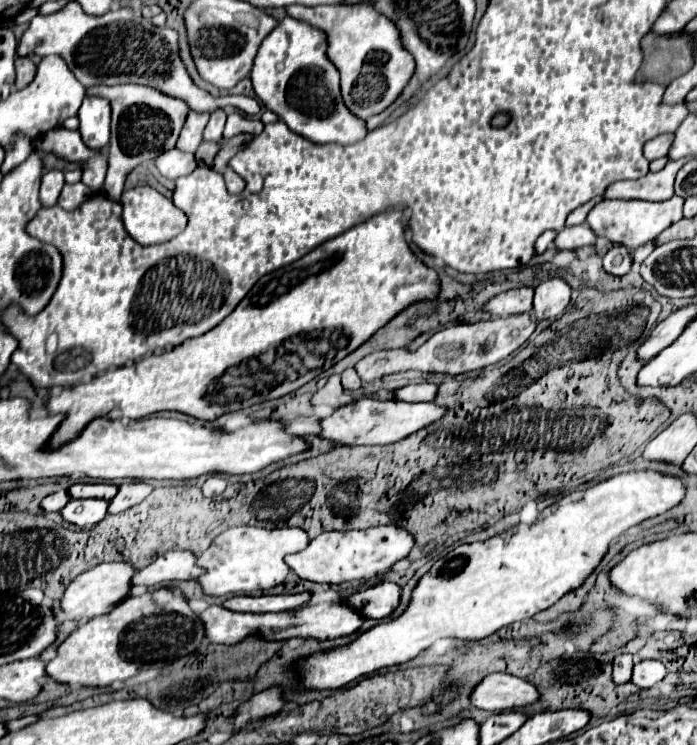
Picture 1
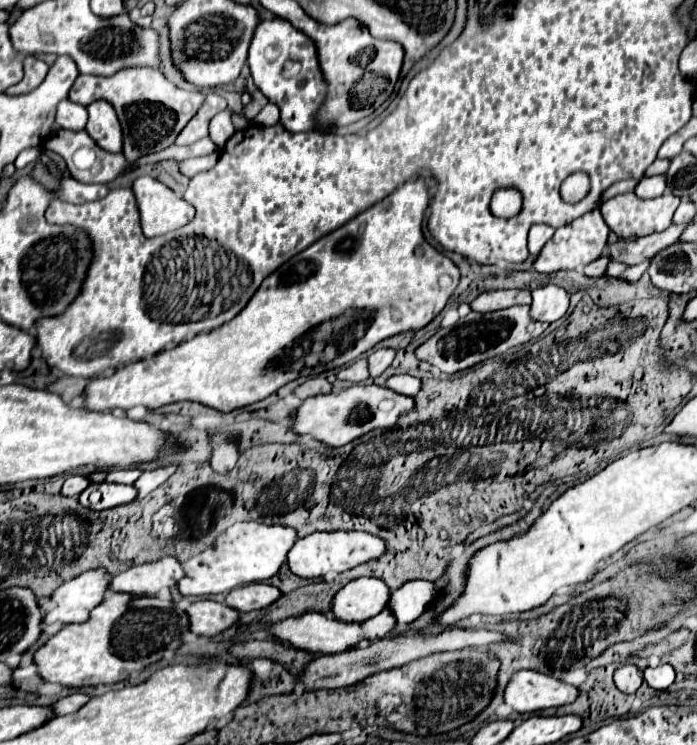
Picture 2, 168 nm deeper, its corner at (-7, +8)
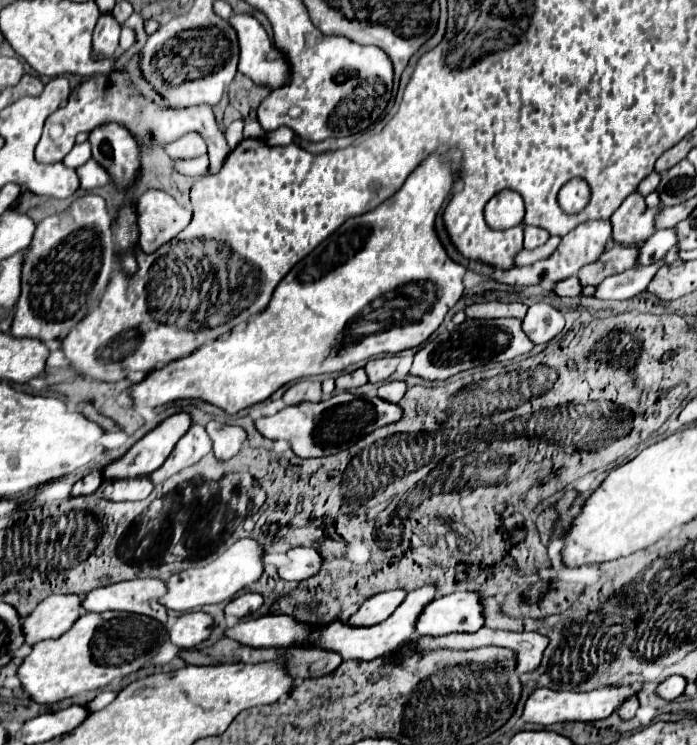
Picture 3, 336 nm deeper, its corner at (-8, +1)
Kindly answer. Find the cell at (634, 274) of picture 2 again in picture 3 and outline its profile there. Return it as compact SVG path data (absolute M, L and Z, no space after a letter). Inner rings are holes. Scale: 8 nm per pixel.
M673 245L667 255L659 261L653 261L649 265L639 265L629 271L623 271L619 275L613 275L605 279L599 287L595 297L599 299L631 299L647 289L647 283L653 279L653 275L661 269L661 265L669 265L679 257L679 245Z

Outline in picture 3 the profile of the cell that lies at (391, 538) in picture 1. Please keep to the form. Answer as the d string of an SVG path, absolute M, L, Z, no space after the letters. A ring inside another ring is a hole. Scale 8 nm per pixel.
M297 547L287 551L289 561L279 567L279 577L285 581L305 581L321 571L323 555L315 547Z

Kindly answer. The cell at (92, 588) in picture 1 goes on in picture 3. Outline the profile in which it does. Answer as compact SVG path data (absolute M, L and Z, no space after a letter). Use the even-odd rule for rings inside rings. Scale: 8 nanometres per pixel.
M77 593L47 597L23 619L25 643L35 645L45 639L61 637L83 613L83 597Z

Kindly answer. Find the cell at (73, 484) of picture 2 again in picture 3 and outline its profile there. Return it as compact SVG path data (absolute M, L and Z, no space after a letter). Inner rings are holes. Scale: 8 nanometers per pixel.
M93 471L93 473L81 477L81 479L71 487L71 497L91 495L91 493L97 491L99 485L101 485L101 471Z

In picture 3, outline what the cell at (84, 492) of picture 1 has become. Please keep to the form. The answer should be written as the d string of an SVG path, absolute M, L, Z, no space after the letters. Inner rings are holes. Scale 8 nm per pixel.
M177 413L169 419L165 419L157 429L153 429L149 435L145 435L141 441L137 441L125 457L109 465L103 475L109 479L139 479L149 477L153 471L157 471L177 441L187 433L191 427L191 417L187 413Z

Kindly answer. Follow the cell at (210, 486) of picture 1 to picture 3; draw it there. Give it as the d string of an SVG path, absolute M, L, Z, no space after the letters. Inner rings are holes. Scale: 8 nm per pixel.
M211 421L207 425L207 433L213 441L213 453L219 461L229 461L235 457L245 441L245 429L235 425L223 425L219 421Z

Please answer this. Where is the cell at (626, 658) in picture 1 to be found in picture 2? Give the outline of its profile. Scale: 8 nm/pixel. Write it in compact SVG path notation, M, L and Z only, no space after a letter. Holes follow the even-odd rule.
M626 664L626 666L622 666L622 668L614 674L614 682L616 682L616 686L618 686L618 690L620 690L620 692L634 694L634 692L640 688L642 678L640 678L640 674L638 674L638 668L636 668L636 666Z

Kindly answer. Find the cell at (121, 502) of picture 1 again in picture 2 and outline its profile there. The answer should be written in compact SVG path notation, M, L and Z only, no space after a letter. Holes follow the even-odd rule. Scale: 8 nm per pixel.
M178 462L176 464L168 464L168 466L160 466L152 472L146 474L146 470L142 472L142 476L136 480L136 488L138 488L138 498L146 498L152 490L156 490L160 484L164 484L178 468Z

